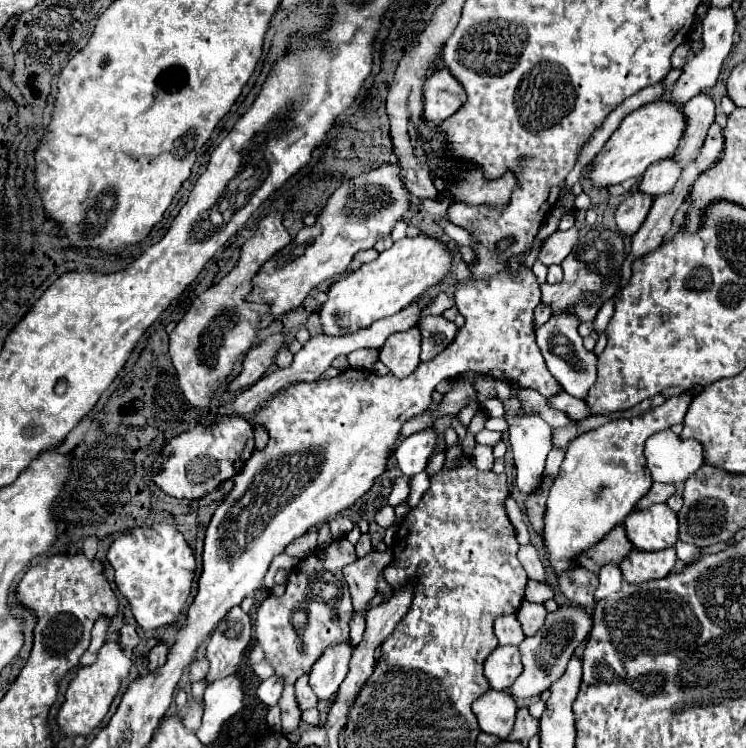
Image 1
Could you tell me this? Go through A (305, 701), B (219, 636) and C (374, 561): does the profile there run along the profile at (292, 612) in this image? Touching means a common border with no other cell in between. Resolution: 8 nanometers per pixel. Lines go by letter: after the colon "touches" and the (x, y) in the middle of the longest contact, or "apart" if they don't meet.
A: touches (294, 691)
B: touches (253, 627)
C: touches (346, 583)

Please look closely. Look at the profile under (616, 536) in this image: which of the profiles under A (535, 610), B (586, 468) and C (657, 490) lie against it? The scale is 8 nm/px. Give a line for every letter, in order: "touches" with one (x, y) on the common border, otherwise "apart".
A: apart
B: touches (597, 543)
C: apart

